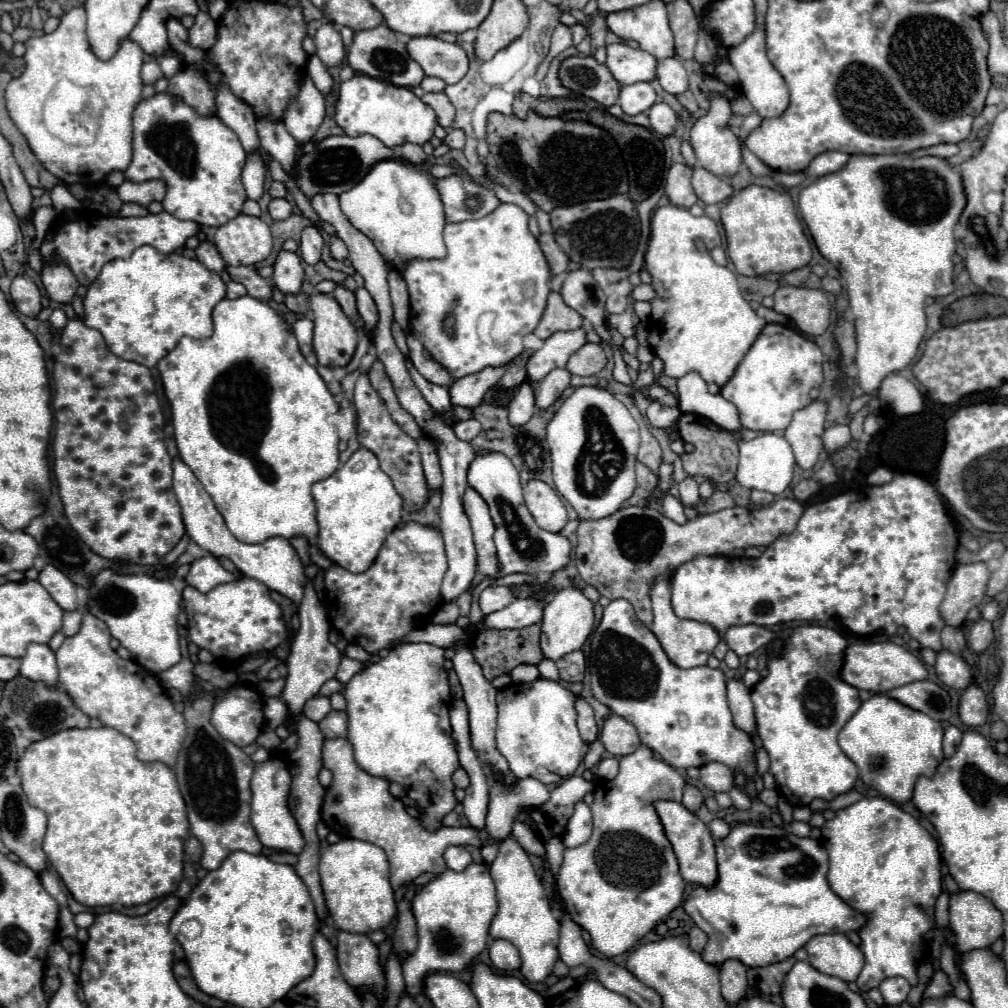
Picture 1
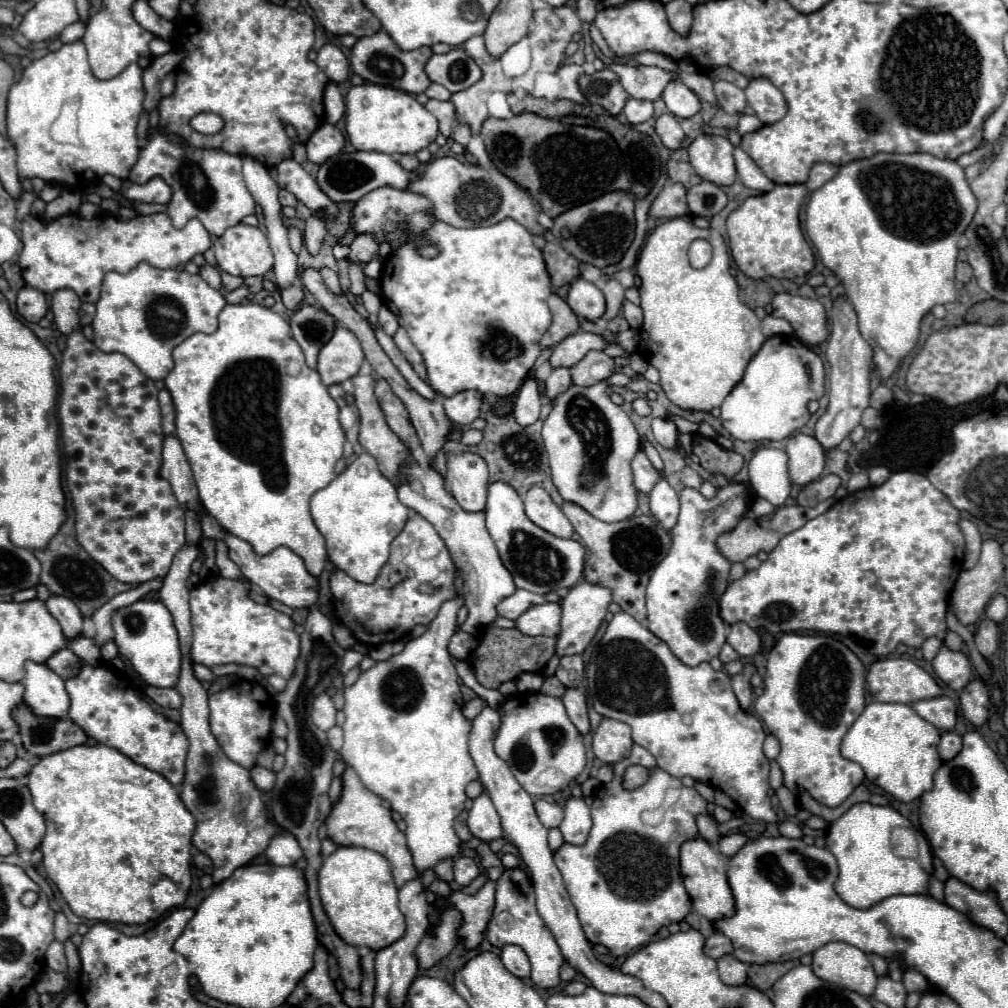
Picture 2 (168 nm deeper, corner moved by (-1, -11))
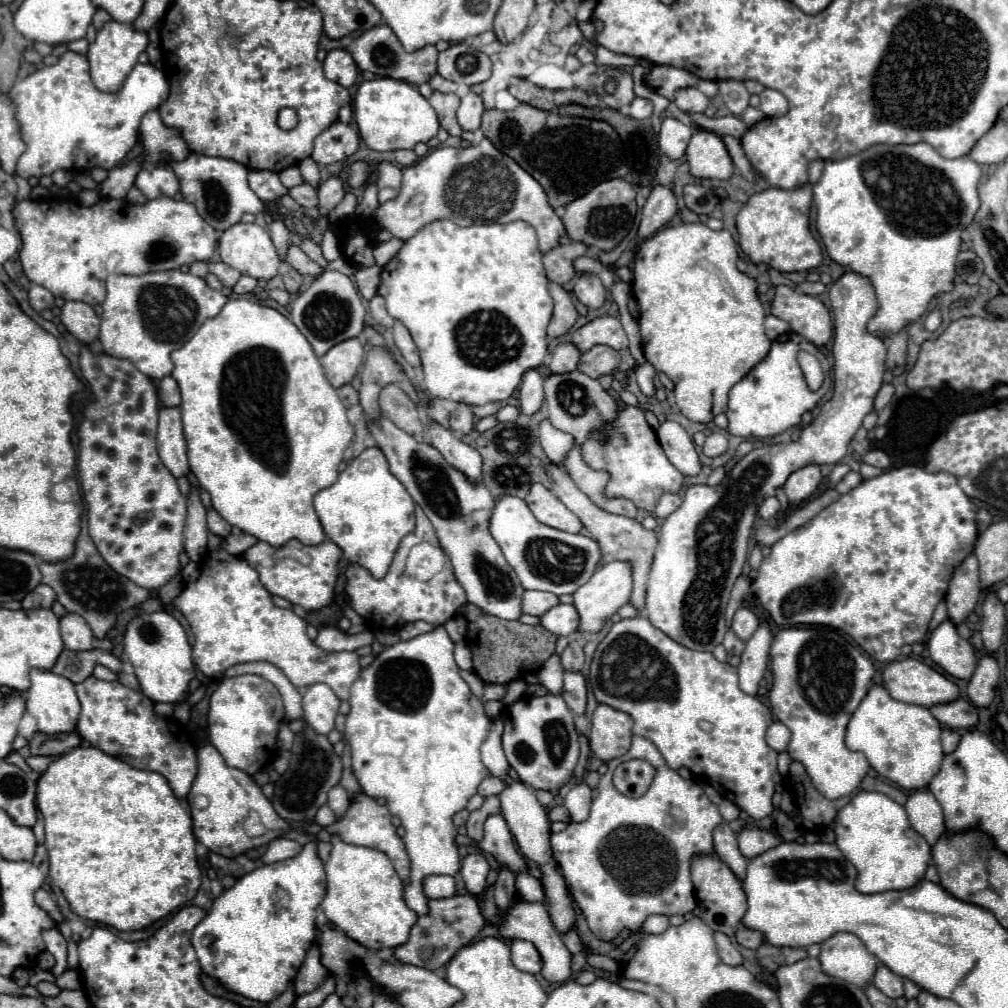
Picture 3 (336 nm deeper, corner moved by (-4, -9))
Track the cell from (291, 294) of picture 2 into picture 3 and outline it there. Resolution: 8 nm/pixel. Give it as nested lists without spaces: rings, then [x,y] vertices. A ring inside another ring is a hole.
[[[290,269],[288,273],[284,273],[284,285],[288,293],[296,293],[298,287],[302,285],[302,275],[296,273],[296,269]]]

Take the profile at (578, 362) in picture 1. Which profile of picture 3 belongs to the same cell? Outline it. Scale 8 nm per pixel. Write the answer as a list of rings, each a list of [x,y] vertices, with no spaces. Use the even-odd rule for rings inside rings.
[[[596,345],[590,351],[582,353],[578,371],[586,373],[592,379],[598,379],[600,375],[608,375],[608,373],[616,371],[618,365],[620,365],[618,351],[614,351],[612,347],[606,347],[606,345]]]

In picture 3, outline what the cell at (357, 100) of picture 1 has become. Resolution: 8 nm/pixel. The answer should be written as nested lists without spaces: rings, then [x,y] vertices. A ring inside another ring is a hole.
[[[390,77],[364,81],[358,87],[354,97],[354,117],[360,129],[360,137],[374,151],[414,149],[416,143],[426,143],[428,139],[436,137],[440,129],[436,111],[418,93],[418,89],[406,81],[396,81]]]

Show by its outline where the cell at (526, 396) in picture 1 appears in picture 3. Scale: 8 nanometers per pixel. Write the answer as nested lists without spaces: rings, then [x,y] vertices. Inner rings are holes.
[[[530,369],[522,377],[520,385],[520,411],[526,415],[534,415],[544,401],[544,391],[542,391],[542,377],[536,369]]]

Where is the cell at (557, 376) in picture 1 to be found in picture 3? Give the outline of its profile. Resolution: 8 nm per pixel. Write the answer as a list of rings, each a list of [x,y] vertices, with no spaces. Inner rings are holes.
[[[558,343],[556,349],[552,351],[552,361],[550,361],[550,371],[552,373],[570,373],[576,369],[580,351],[572,343]]]

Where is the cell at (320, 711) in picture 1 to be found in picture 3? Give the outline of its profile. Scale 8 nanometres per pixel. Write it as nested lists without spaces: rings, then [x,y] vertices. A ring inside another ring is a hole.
[[[324,683],[310,685],[302,697],[303,717],[320,735],[328,735],[334,729],[340,699]]]

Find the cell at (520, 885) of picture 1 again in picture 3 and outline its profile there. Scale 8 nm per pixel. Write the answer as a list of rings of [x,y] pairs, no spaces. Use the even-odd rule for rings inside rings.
[[[516,901],[516,905],[506,913],[504,921],[500,923],[500,933],[502,933],[502,937],[508,937],[508,939],[526,939],[526,941],[536,945],[536,949],[540,951],[542,961],[544,961],[542,975],[544,975],[546,981],[562,983],[562,981],[566,981],[572,975],[572,971],[570,971],[572,955],[566,949],[560,933],[550,923],[550,915],[548,915],[548,909],[546,909],[544,903],[520,903],[520,901]]]

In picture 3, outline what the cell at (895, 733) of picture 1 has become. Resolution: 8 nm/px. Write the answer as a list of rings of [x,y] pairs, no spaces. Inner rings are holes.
[[[872,685],[846,729],[846,747],[866,755],[868,763],[902,789],[926,789],[940,771],[944,757],[940,747],[940,723],[926,707],[902,703],[890,697],[882,685]]]

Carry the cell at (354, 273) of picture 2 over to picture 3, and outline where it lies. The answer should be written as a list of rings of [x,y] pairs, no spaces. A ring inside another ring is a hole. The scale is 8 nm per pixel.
[[[392,237],[390,241],[384,241],[384,243],[380,243],[376,249],[374,249],[374,257],[376,257],[376,263],[380,265],[380,267],[384,267],[396,253],[398,253],[398,249],[404,245],[404,241],[400,241],[400,239],[396,239],[396,237]]]

